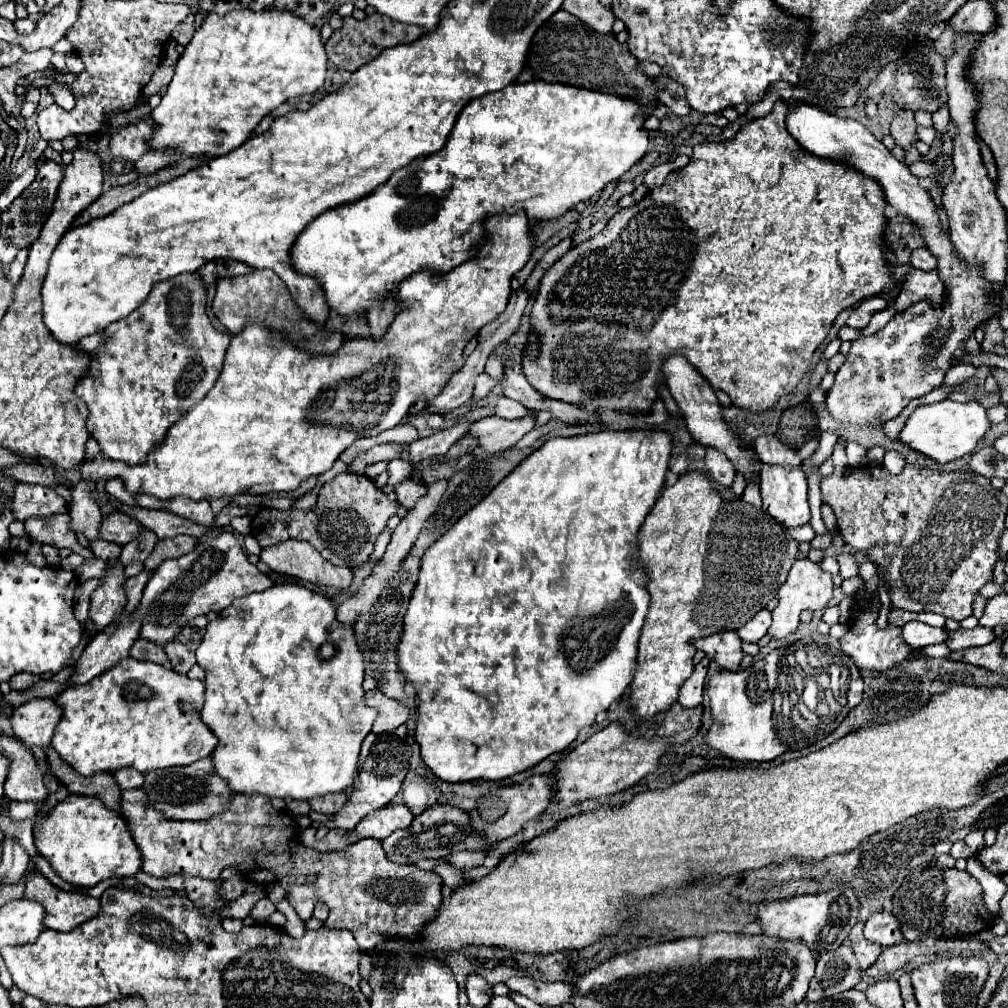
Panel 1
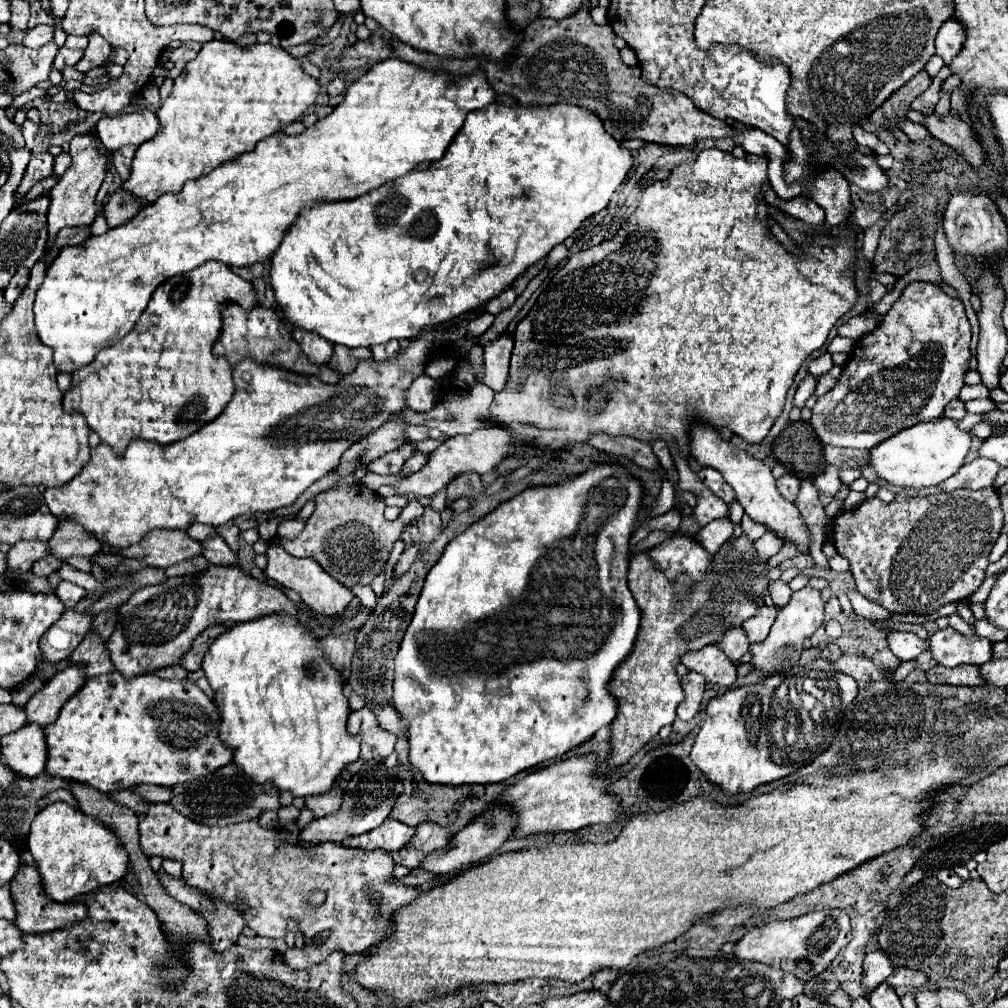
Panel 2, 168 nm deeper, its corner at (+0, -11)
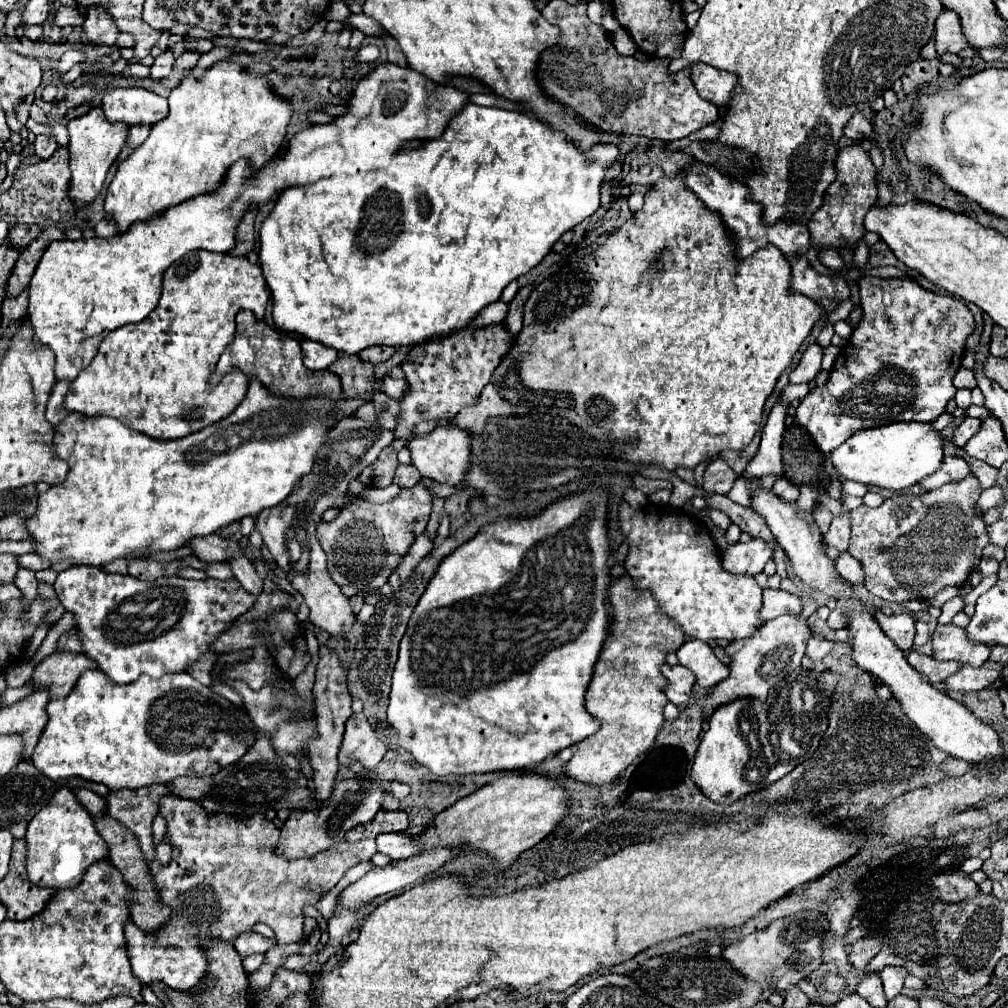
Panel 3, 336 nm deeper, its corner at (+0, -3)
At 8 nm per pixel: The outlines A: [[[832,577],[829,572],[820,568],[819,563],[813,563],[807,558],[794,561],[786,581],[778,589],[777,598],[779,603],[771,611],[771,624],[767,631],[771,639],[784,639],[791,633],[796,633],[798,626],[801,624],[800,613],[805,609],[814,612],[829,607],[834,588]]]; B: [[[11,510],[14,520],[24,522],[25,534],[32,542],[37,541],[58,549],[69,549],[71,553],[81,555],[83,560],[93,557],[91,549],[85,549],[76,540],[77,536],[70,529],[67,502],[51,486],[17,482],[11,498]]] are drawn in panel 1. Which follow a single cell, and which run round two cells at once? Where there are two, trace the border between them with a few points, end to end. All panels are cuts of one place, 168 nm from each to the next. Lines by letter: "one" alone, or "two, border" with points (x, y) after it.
A: one
B: two, border (66, 512), (45, 517), (33, 516), (24, 522)

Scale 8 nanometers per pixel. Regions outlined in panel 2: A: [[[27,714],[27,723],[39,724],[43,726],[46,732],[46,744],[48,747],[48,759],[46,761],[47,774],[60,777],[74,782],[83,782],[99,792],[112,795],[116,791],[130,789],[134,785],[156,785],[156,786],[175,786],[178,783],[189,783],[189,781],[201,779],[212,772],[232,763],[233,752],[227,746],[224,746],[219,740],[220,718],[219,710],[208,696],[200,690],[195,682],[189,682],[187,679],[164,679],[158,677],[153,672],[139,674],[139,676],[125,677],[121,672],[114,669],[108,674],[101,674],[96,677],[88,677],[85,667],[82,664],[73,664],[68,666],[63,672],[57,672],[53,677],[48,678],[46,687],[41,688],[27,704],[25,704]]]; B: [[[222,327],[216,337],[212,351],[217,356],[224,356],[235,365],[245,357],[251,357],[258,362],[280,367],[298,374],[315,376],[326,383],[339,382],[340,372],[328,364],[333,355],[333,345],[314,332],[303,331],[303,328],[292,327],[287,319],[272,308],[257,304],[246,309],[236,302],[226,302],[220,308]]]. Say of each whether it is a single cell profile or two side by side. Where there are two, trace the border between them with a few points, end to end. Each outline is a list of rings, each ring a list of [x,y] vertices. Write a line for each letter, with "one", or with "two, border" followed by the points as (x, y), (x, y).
A: two, border (89, 678), (61, 706), (55, 720), (45, 729)
B: two, border (291, 328), (291, 335), (299, 345), (300, 350), (312, 362), (327, 363)

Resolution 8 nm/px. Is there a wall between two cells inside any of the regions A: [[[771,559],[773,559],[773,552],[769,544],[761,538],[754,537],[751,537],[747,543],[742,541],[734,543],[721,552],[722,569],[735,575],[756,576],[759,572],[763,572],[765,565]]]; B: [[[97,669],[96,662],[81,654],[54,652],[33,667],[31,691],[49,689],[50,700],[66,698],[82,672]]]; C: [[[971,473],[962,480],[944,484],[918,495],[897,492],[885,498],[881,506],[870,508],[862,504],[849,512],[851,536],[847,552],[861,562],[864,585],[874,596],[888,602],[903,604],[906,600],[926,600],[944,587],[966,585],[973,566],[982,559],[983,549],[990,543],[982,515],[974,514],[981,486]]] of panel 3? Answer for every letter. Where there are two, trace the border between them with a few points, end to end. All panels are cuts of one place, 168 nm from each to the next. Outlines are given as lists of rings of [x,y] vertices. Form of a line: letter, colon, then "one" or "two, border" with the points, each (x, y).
A: one
B: one
C: one

